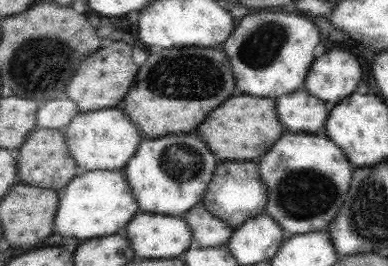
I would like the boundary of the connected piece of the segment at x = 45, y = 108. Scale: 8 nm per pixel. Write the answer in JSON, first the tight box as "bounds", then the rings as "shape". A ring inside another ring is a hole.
{"bounds":[35,96,79,130],"shape":[[[66,96],[45,100],[35,112],[36,128],[47,128],[50,130],[64,130],[79,110],[76,105]]]}

